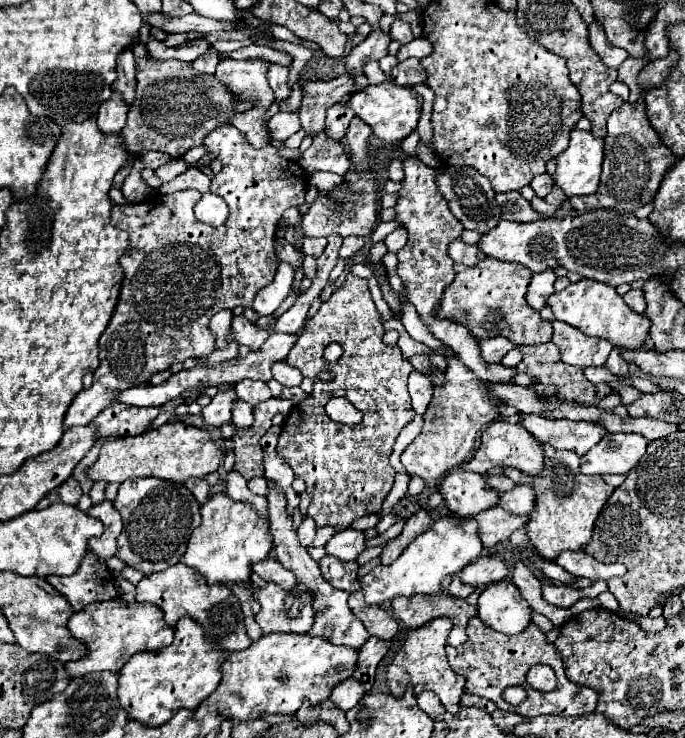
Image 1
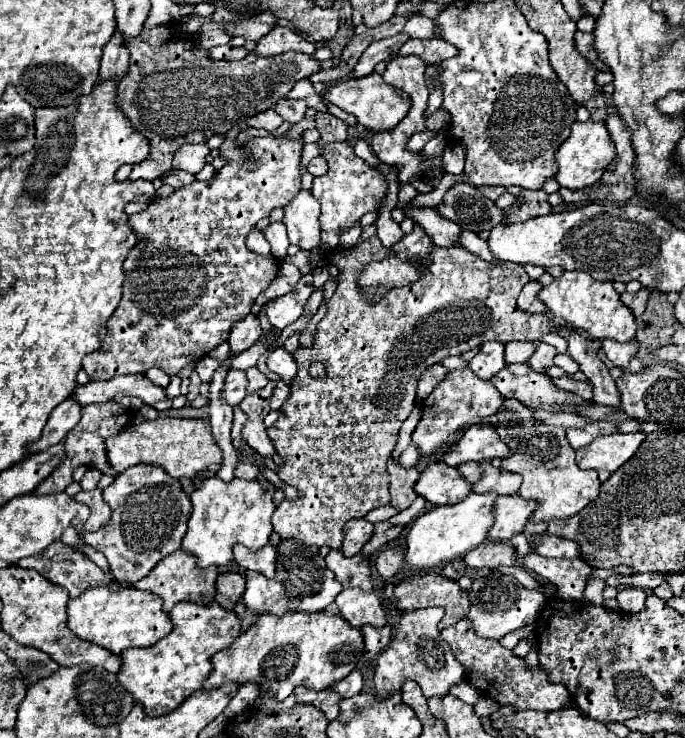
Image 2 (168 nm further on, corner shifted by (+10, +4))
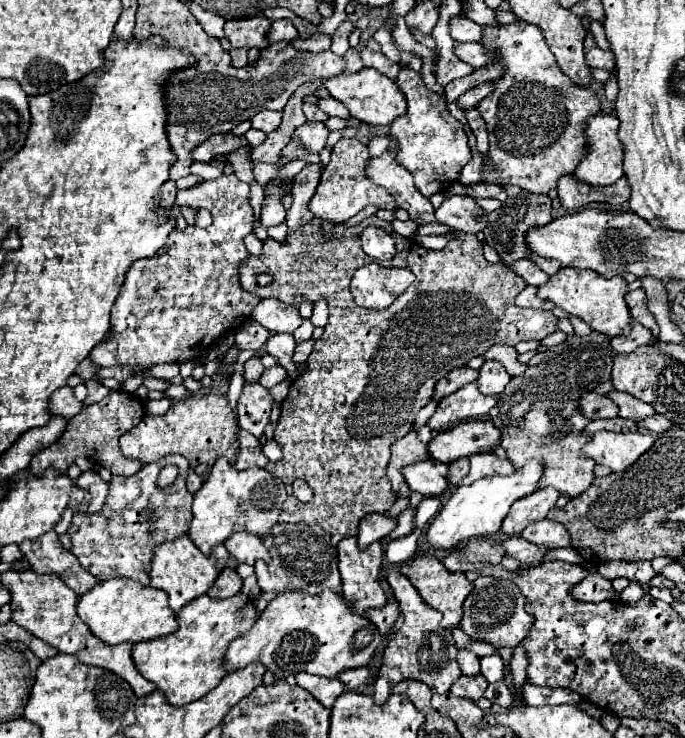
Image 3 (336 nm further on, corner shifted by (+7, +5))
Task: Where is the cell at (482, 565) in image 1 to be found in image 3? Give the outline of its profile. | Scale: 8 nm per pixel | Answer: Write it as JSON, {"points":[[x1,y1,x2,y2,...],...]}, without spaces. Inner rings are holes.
{"points":[[509,537,503,541,505,547,505,555,515,557,521,565,539,565,545,555,551,551,549,547,541,547,541,545,533,545,523,537]]}

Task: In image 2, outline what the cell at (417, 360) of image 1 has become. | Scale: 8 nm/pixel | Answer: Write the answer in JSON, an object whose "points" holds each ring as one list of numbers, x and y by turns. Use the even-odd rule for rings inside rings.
{"points":[[434,364,432,368,426,368,422,372,422,376,418,378,418,388,416,388,416,394,418,394,418,400,424,400,432,388,448,374,448,370,442,366,442,364]]}

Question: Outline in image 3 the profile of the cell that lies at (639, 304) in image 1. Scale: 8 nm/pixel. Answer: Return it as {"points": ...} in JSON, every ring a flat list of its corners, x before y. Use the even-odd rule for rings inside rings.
{"points":[[637,289,637,291,629,291,625,295,625,301,627,301,627,307,629,307,629,313,633,317,633,321,645,325,647,329,651,329,653,333,653,339,657,341,659,337,659,327,655,323,655,317,651,315,651,311,647,309,647,297,645,297,645,291,643,289]]}

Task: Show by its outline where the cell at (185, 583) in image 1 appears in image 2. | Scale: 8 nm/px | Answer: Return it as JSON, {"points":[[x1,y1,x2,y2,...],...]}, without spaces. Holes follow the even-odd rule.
{"points":[[176,550,174,556,166,556,164,560,160,560,160,564,156,564,156,568,152,568,152,572,148,576,144,576,144,580,136,582,134,588,148,590,148,592,160,596,164,600,162,610,170,612,174,608,174,604,178,604,178,602,214,604,214,600,216,600,216,578,218,578,218,568,204,568,202,570,196,566,194,556,184,554,182,550]]}

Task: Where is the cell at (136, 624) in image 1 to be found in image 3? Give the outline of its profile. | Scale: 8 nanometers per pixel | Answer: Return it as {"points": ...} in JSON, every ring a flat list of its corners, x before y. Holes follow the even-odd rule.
{"points":[[133,579,99,581,91,591,79,597,77,613,81,621,93,631,93,635,109,645,123,641,147,641,177,631,175,611,171,611,167,603,167,593,151,585,145,587]]}

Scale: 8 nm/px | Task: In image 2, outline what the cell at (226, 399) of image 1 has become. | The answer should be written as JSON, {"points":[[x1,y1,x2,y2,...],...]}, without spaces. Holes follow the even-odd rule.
{"points":[[230,370,226,380,224,380,224,388,222,388,222,400,226,400,230,406,236,406,242,402,242,398,246,396,246,376,240,370]]}

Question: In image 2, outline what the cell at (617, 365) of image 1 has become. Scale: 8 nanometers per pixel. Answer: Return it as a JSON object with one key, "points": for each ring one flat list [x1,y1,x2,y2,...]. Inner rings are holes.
{"points":[[602,340,602,348,604,348,606,358,608,358,614,366,626,370,630,358,632,358,632,356,636,354,636,350,638,350,638,344,636,344,636,342,624,342,624,344,622,344,622,342,616,342,616,340]]}

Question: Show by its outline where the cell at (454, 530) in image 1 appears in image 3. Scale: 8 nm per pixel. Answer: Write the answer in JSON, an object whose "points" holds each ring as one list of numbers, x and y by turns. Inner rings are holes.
{"points":[[531,459,521,469,515,469,513,475,507,475,507,477,501,477,501,475,483,477,483,479,477,479,475,483,471,483,469,487,457,487,453,491,453,495,449,497,449,501,435,515,433,523,429,525,429,531,427,531,429,545,433,549,449,551,459,541,465,541,465,539,471,539,471,537,489,537,489,535,497,533,501,529,501,523,507,517,511,505,517,499,527,497,533,491,537,491,537,485,541,481,543,469,545,469,543,461]]}

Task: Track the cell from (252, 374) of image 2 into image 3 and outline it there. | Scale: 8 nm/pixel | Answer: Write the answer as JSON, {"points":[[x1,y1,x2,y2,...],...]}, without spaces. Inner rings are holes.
{"points":[[277,365,277,367,271,367,271,369,265,369,263,371,263,375,261,375,261,379,259,379,259,383,263,385,263,387,267,387,267,389,271,389,273,385,277,385,277,383,281,383,283,379,287,377,287,371,281,367,281,365]]}

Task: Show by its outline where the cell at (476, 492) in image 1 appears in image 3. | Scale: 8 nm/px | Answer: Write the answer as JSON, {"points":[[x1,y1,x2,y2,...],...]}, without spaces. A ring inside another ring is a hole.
{"points":[[427,459,403,467,403,477,411,491,419,491,425,497,439,497,449,485,445,479,447,469,447,463,435,463,433,459]]}

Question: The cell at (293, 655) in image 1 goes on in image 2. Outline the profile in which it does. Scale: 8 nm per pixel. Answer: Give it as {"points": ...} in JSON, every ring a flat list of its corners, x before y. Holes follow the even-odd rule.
{"points":[[292,612,286,618,278,616,260,616,256,622,242,632,228,648,220,650,218,654,212,656,214,670,204,682,204,690,214,690,222,684,234,682,234,684,246,684,254,682,260,686,260,696,272,694,276,700,286,700,296,686,304,686,308,690,326,690,334,684,338,684,342,678,346,678,356,664,362,658,362,630,352,628,342,616,332,614,332,612,314,612,314,614,304,614,304,612]]}

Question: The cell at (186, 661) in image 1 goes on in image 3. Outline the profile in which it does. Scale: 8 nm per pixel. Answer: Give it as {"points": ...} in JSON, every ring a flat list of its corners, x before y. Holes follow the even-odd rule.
{"points":[[243,593,229,599,211,599,201,595,187,603,187,607,179,611,177,619,179,629,175,633,133,645,133,661,137,671,145,679,153,681,173,707,197,701,221,683,221,679,227,675,225,651,229,643,241,631,251,629,259,619,259,613,255,601]]}

